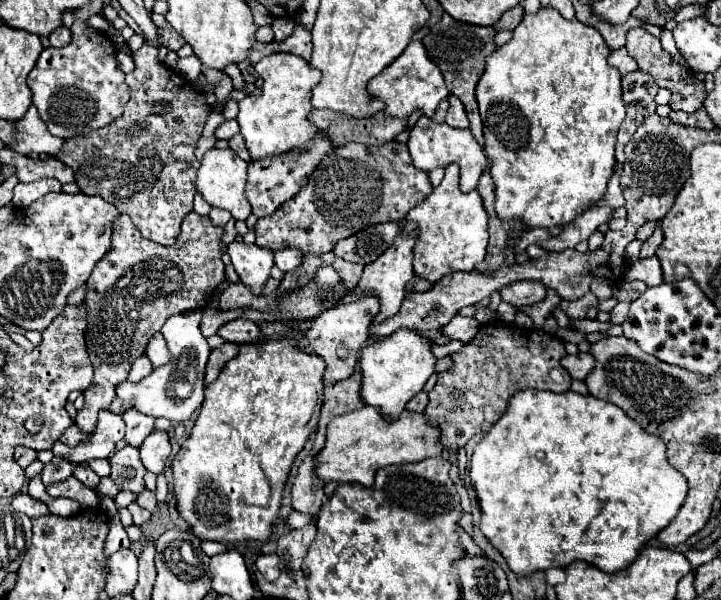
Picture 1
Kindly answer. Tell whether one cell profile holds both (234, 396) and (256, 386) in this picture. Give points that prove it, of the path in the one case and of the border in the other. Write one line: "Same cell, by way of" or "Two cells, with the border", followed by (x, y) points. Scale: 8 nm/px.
Same cell, by way of (246, 393)

